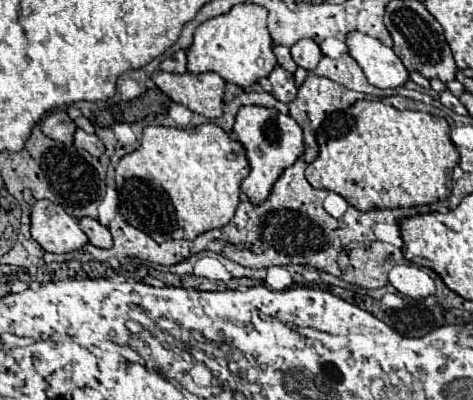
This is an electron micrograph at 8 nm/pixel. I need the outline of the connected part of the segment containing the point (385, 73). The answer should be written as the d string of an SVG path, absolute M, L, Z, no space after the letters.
M352 32L346 40L348 54L364 70L368 82L376 88L398 88L410 80L410 74L394 50L362 32Z

